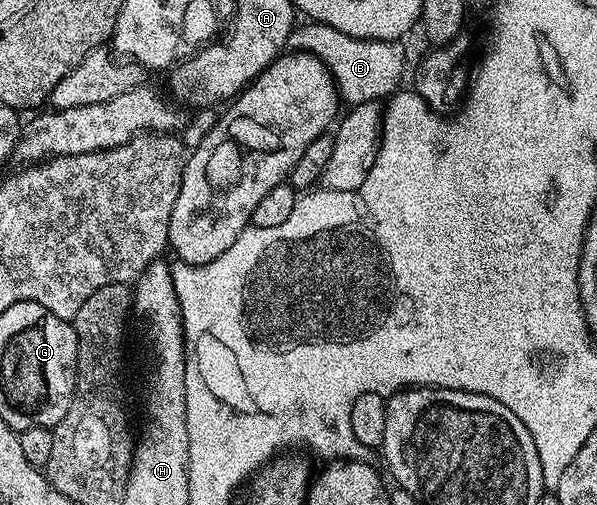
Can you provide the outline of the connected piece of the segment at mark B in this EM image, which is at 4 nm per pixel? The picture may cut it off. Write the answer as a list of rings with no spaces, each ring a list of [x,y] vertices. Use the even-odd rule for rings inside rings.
[[[308,20],[303,24],[297,25],[290,32],[287,49],[321,58],[336,82],[337,94],[349,107],[384,100],[397,93],[401,85],[399,82],[404,78],[404,50],[399,41],[371,42],[369,38],[346,36],[321,22]]]

